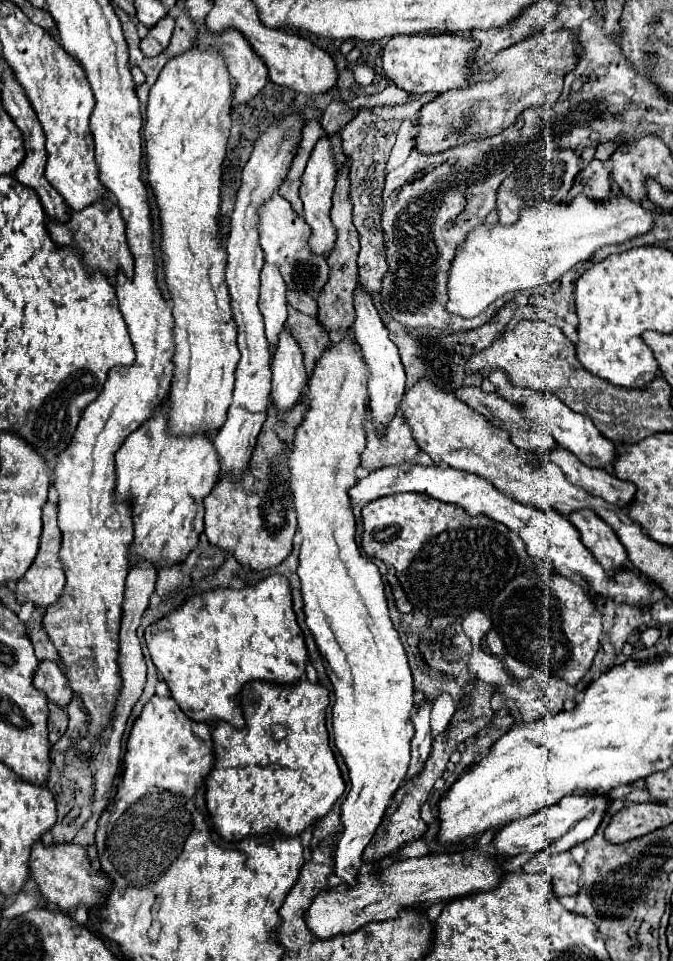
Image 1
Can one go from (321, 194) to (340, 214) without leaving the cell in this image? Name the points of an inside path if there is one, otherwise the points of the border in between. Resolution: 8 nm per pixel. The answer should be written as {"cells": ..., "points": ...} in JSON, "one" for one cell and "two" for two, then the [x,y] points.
{"cells":"two","points":[[326,256],[334,249],[334,244],[337,240],[337,232],[331,221],[330,212],[338,168]]}

